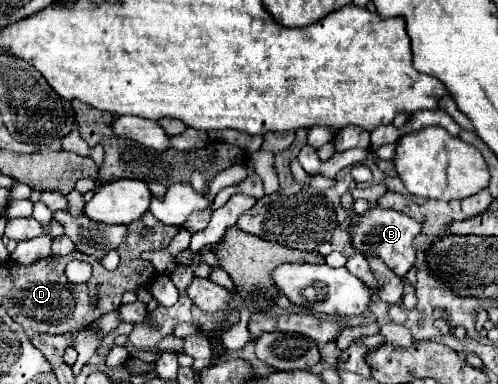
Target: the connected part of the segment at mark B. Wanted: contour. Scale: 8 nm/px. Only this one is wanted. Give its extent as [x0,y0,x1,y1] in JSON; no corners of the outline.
[352,206,422,278]

